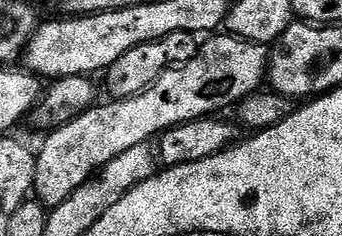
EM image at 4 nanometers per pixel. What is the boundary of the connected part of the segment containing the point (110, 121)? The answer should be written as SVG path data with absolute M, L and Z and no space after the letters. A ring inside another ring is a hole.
M229 35L207 36L193 59L165 69L143 93L110 99L107 105L95 104L87 113L64 123L64 127L49 130L46 142L36 149L33 196L47 210L55 209L72 191L112 163L116 155L153 142L172 127L237 106L248 95L259 92L267 77L267 46Z

